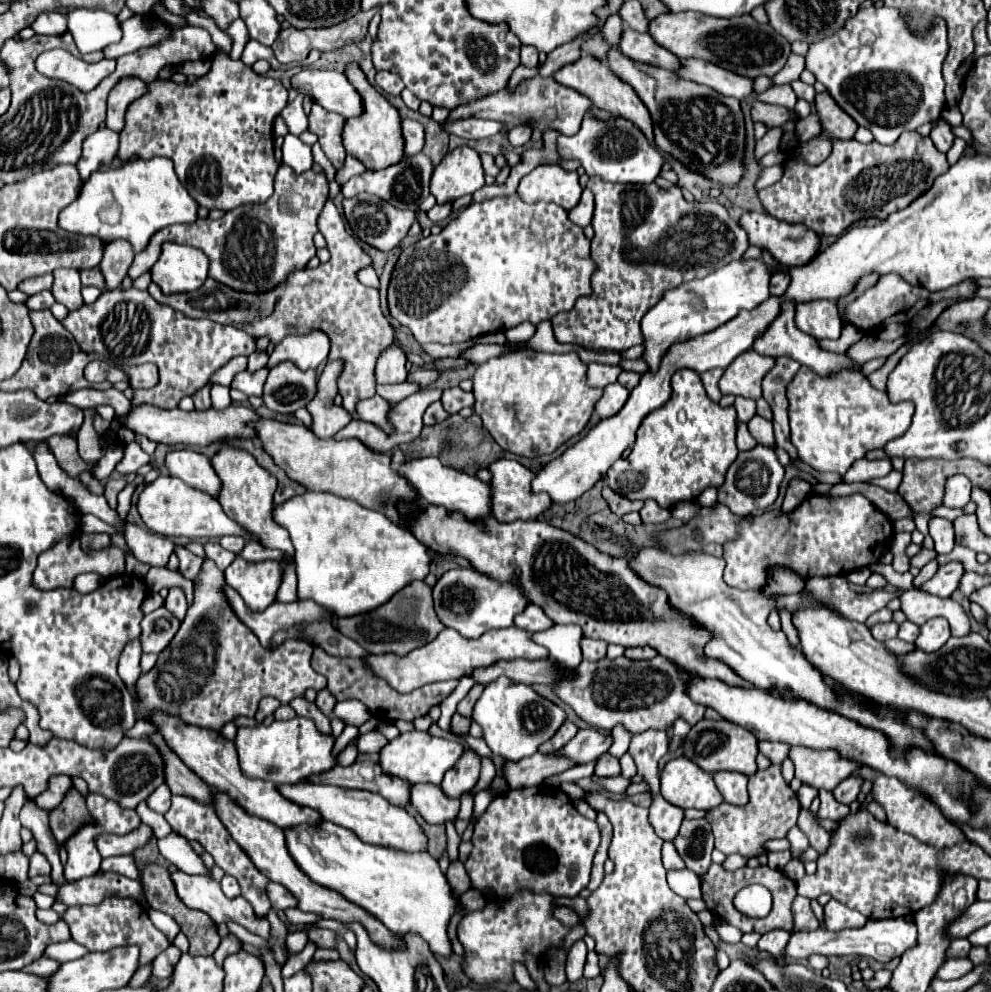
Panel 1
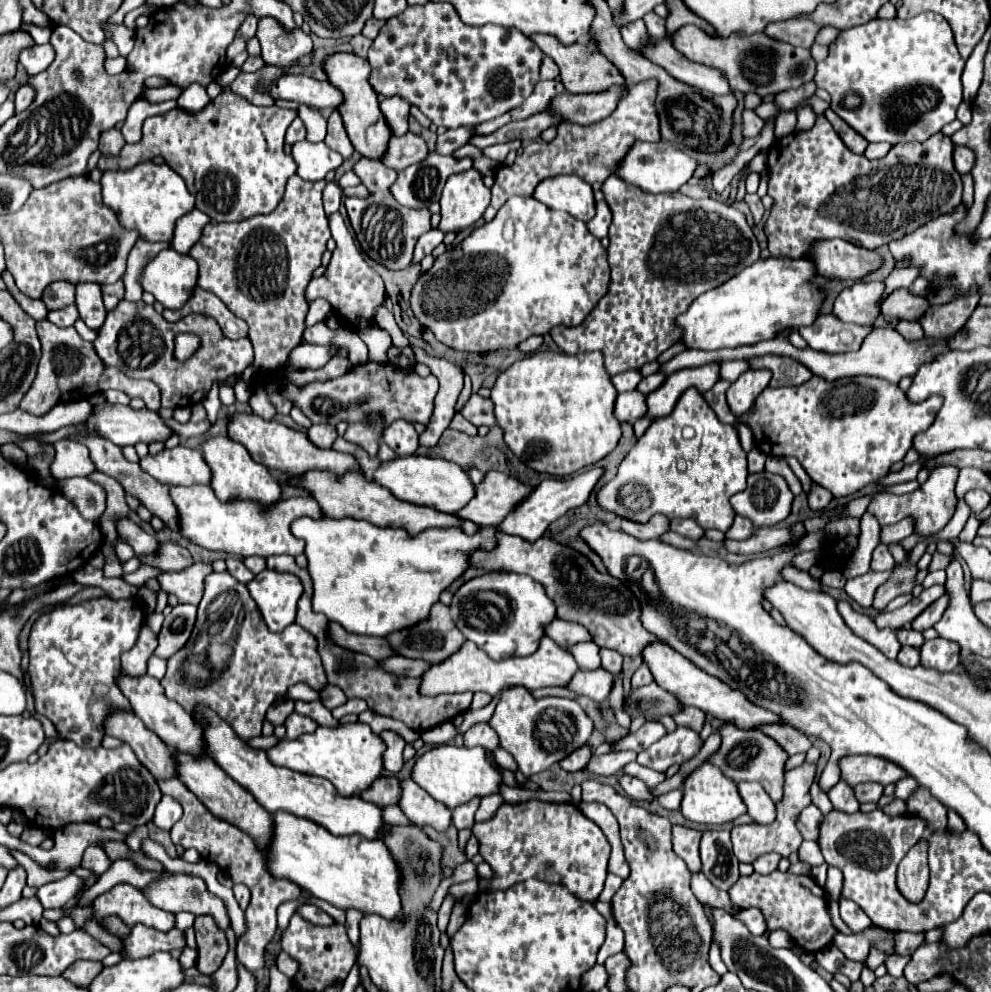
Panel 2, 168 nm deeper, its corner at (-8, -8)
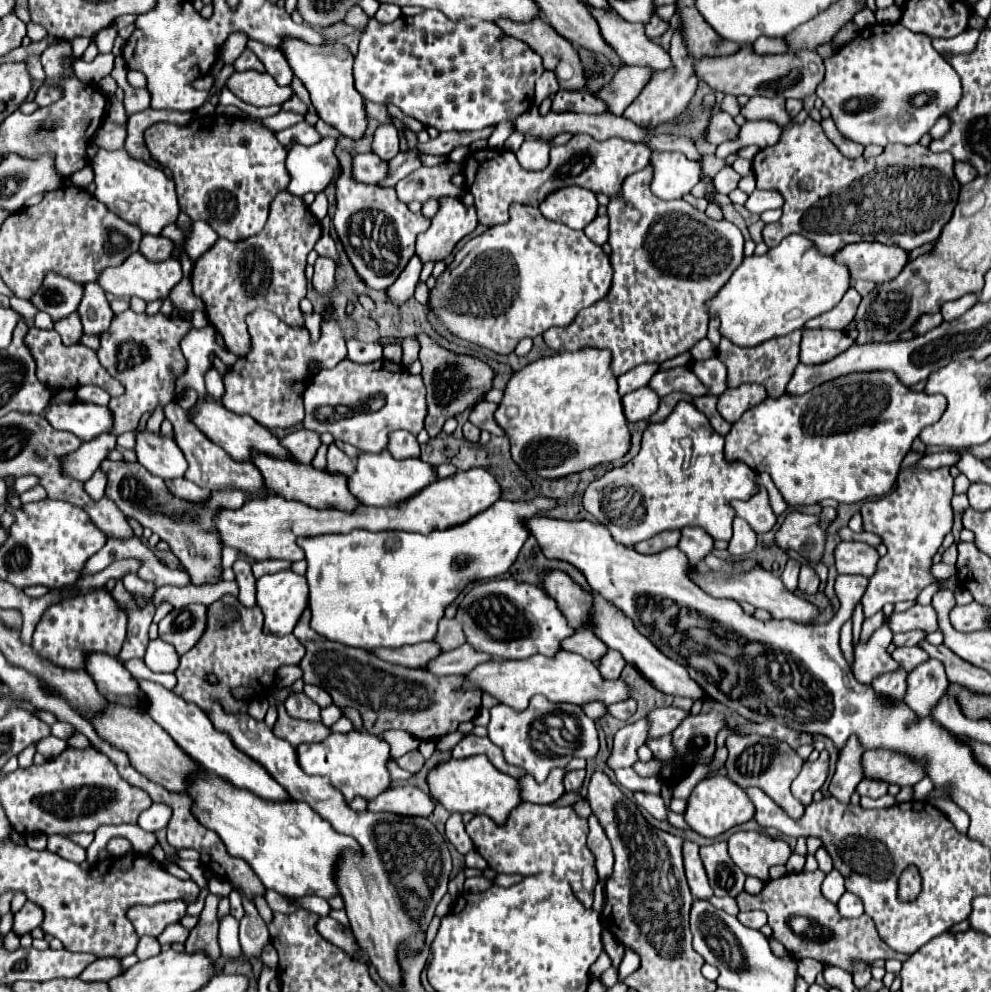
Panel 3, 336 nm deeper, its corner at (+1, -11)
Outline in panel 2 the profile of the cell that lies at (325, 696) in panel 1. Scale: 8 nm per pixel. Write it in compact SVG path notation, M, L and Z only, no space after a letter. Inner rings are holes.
M333 684L323 686L323 690L319 690L319 696L321 696L321 702L323 702L329 710L333 710L333 708L337 708L337 706L341 706L341 704L347 702L345 694L341 692L341 688L337 688L337 686L333 686Z

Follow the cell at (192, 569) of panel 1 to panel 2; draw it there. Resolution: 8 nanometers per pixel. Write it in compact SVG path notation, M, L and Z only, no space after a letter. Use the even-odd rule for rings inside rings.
M171 542L159 544L159 554L151 554L151 558L143 556L139 560L147 566L161 570L161 572L177 572L177 570L183 570L193 564L189 550L179 544L171 544Z

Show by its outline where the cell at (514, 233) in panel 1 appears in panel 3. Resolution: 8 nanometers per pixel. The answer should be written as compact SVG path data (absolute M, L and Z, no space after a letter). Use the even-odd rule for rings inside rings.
M512 203L508 223L486 229L464 247L468 247L468 253L460 261L452 261L454 265L450 263L438 277L434 289L430 289L426 309L432 311L454 337L498 355L514 353L518 341L524 337L542 335L550 327L568 327L582 309L604 299L610 289L612 267L602 247L592 243L584 231L574 231L560 221L546 219L538 207Z

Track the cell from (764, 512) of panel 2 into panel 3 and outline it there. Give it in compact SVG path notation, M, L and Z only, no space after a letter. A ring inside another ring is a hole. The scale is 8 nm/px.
M756 485L756 493L748 501L730 501L736 515L748 521L756 533L766 533L774 527L776 515L768 503L768 493L762 485Z

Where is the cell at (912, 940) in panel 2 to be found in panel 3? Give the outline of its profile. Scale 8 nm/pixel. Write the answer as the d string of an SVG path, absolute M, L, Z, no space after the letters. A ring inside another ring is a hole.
M814 871L814 873L788 873L780 879L774 881L766 881L762 891L758 895L750 895L746 891L738 893L736 903L740 907L740 911L750 911L750 909L762 909L768 915L768 925L774 931L774 937L788 949L788 953L794 959L804 959L804 957L812 957L816 961L820 961L822 965L826 963L834 963L842 969L850 971L850 961L852 959L862 959L866 963L872 963L874 959L900 959L906 961L908 955L906 953L896 953L892 951L880 937L878 931L874 929L874 923L870 921L870 917L858 917L858 919L844 919L838 913L838 907L834 903L830 903L822 891L820 891L820 883L824 879L824 873ZM802 915L808 917L814 923L814 933L808 931L806 935L796 935L790 927L790 919Z

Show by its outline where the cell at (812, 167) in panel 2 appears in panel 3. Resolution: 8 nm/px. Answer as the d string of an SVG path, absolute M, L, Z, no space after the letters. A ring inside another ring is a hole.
M752 97L744 107L742 115L748 121L754 121L754 113L762 113L760 119L772 119L784 127L782 137L776 145L758 151L754 157L754 177L758 189L774 189L784 197L782 217L776 223L768 223L762 231L764 243L768 249L776 247L784 237L798 233L806 237L822 255L832 255L834 251L842 249L846 243L858 241L876 241L882 245L898 245L904 251L912 251L928 241L938 239L942 227L950 221L952 211L958 201L960 183L954 177L952 165L954 157L950 153L932 153L926 145L886 145L878 157L872 159L846 159L842 153L830 143L824 135L820 123L814 119L806 119L800 125L794 125L784 111L782 97Z

